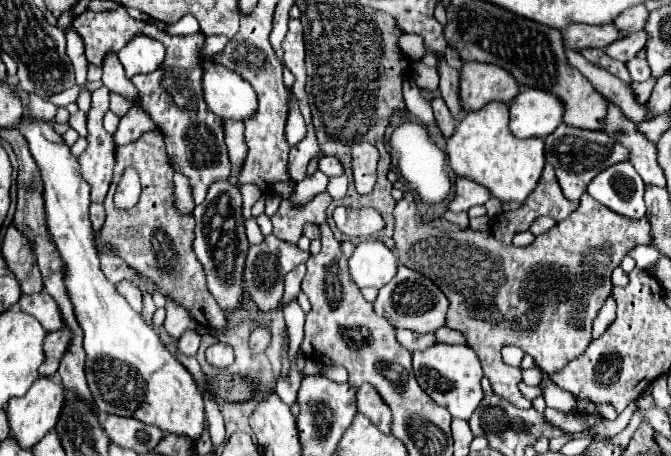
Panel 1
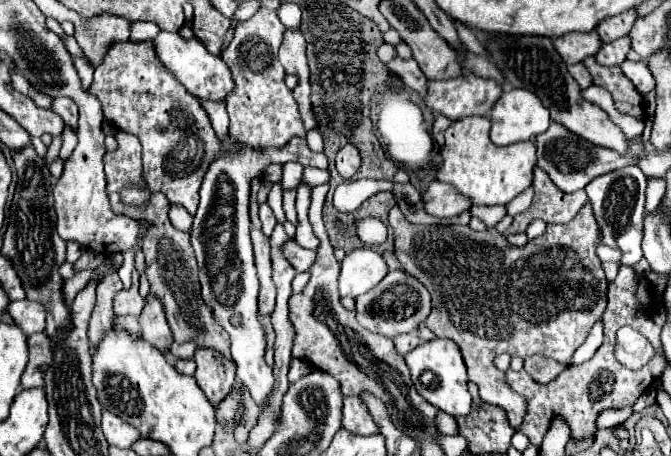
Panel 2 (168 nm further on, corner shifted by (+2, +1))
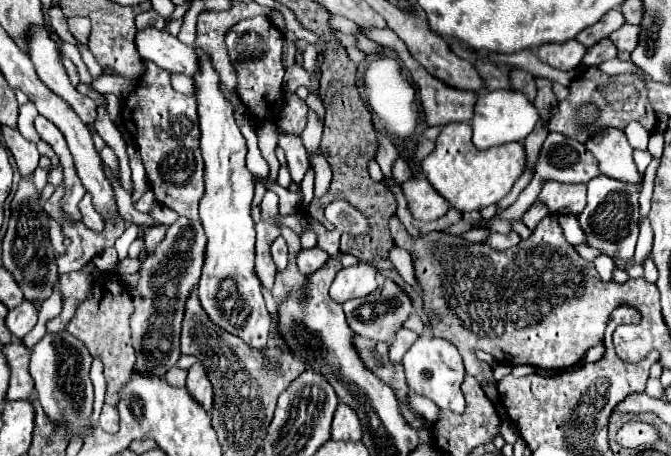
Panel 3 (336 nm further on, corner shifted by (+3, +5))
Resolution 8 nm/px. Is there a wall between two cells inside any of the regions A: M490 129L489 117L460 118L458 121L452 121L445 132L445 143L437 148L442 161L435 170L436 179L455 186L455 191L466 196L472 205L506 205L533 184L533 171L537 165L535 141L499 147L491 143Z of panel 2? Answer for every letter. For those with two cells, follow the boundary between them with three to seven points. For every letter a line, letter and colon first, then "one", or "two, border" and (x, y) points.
A: one

